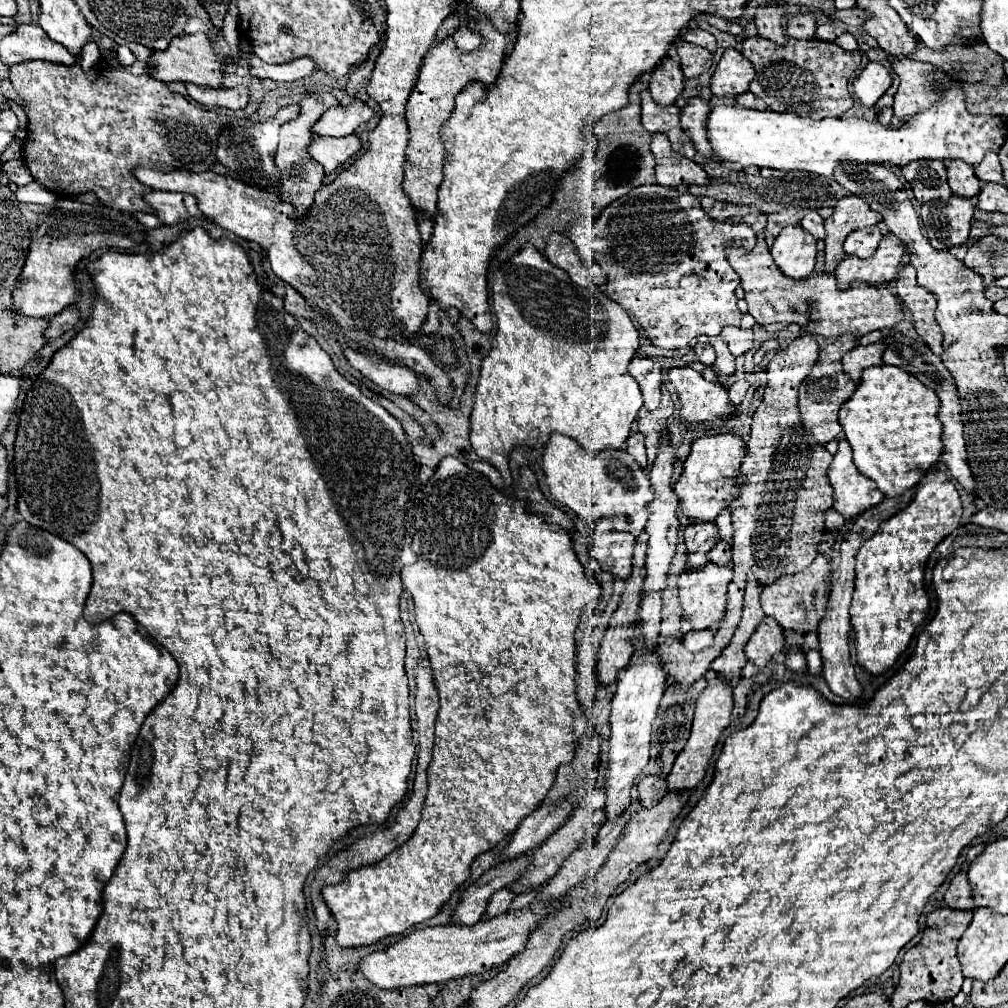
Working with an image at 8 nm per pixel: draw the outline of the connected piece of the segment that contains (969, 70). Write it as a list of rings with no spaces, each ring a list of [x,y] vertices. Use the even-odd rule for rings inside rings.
[[[918,39],[914,55],[908,55],[908,59],[932,63],[946,73],[952,73],[958,79],[970,83],[984,81],[990,85],[1000,85],[1004,77],[1002,57],[990,51],[990,47],[982,39],[976,39],[972,43],[950,43],[950,47],[944,47],[942,51],[934,51]],[[954,65],[960,67],[960,71],[956,71]]]

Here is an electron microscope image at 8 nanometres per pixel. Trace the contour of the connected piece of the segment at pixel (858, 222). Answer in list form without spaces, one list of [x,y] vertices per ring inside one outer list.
[[[844,197],[836,203],[834,213],[824,221],[826,225],[826,255],[824,255],[824,273],[834,273],[836,265],[846,257],[842,245],[848,233],[860,227],[870,227],[880,223],[882,217],[866,205],[860,197]]]

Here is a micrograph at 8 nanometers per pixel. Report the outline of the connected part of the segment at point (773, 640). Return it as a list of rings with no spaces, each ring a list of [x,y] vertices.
[[[766,617],[756,627],[756,631],[750,637],[744,653],[746,653],[746,659],[750,663],[754,663],[758,669],[762,669],[782,649],[784,649],[784,631],[774,619]]]

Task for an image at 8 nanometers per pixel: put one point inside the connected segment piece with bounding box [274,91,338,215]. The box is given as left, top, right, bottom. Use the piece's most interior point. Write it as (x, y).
(301, 177)

